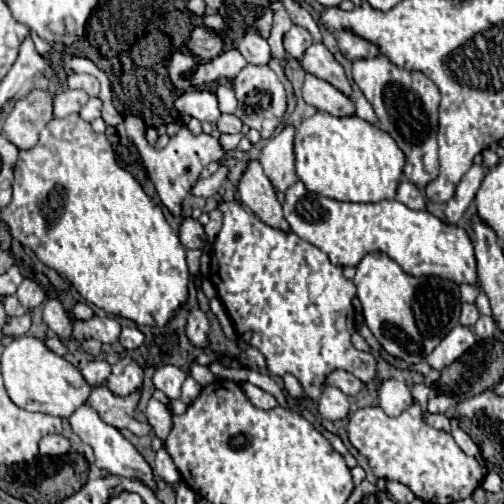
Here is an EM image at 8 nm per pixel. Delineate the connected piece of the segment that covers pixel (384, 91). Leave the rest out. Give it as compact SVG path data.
M385 56L367 58L353 62L353 80L365 94L367 102L373 106L379 128L387 132L405 154L403 174L409 182L419 188L425 188L431 180L437 178L439 160L437 160L437 108L439 108L439 90L423 74L397 68Z

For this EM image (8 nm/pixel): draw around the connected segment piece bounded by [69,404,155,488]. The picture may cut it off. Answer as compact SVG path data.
M83 404L81 408L77 408L77 412L69 418L73 430L83 438L83 442L89 442L93 452L95 452L95 466L103 472L103 474L117 474L117 476L135 476L139 478L141 482L145 482L149 488L155 488L155 482L153 482L153 472L151 472L151 466L145 462L145 458L135 450L135 446L125 440L121 436L121 432L115 428L115 426L109 426L105 424L99 414L89 406L89 404Z

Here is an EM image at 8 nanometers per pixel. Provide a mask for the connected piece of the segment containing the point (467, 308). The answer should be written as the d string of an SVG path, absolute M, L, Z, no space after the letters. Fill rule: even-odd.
M463 304L463 310L461 310L461 316L459 316L459 324L461 326L473 326L479 318L479 312L473 304Z

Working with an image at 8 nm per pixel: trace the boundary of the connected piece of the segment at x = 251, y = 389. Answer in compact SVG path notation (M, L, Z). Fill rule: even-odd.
M243 382L241 388L243 388L245 396L249 398L249 402L251 402L253 406L263 408L263 410L269 410L269 408L275 408L275 406L277 406L277 400L275 400L269 392L261 390L259 386L253 386L253 384L249 384L249 382Z

